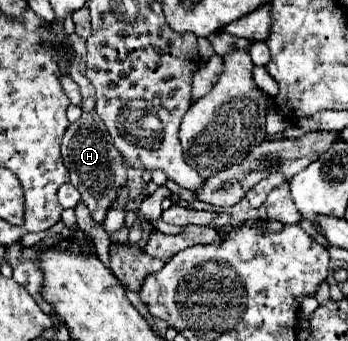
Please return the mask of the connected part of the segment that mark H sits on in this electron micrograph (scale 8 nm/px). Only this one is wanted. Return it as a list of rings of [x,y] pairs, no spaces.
[[[70,39],[68,41],[72,51],[72,67],[70,77],[80,87],[82,96],[82,117],[68,127],[62,139],[62,159],[70,171],[70,181],[78,191],[82,193],[84,205],[90,209],[90,215],[96,223],[102,223],[106,217],[106,211],[110,209],[110,203],[114,201],[114,195],[118,193],[118,187],[126,185],[126,165],[118,149],[114,149],[112,139],[106,135],[106,127],[102,127],[102,119],[98,119],[98,113],[94,111],[94,87],[86,76],[87,46],[85,39]]]

